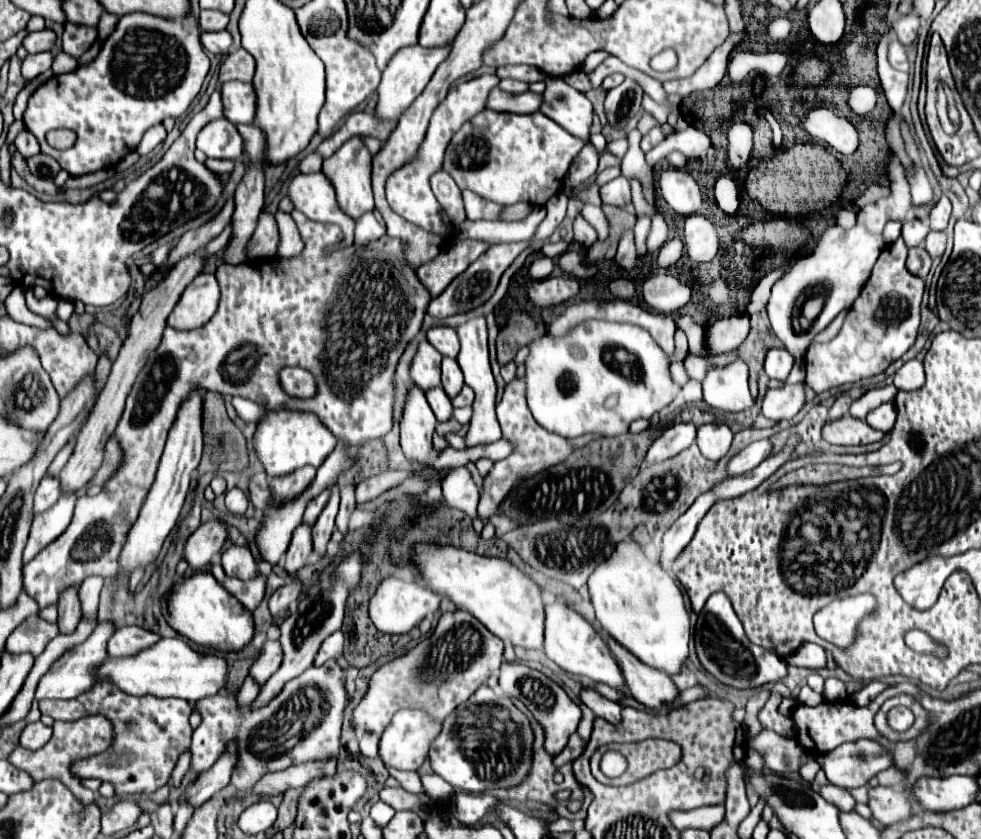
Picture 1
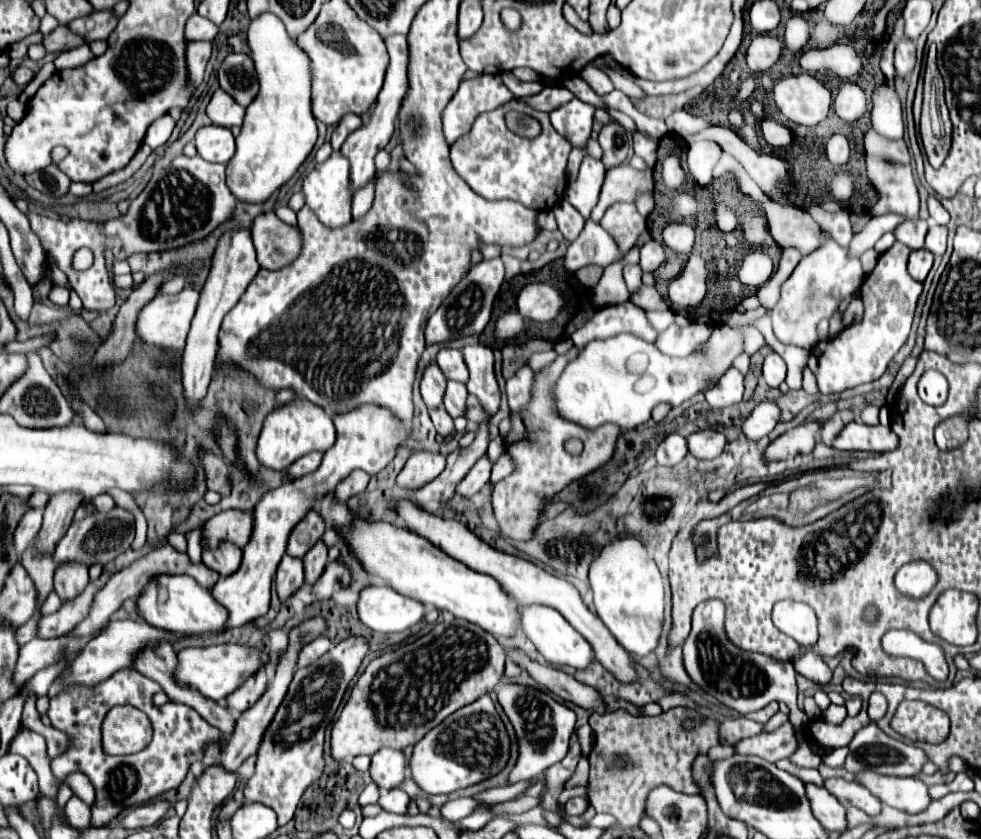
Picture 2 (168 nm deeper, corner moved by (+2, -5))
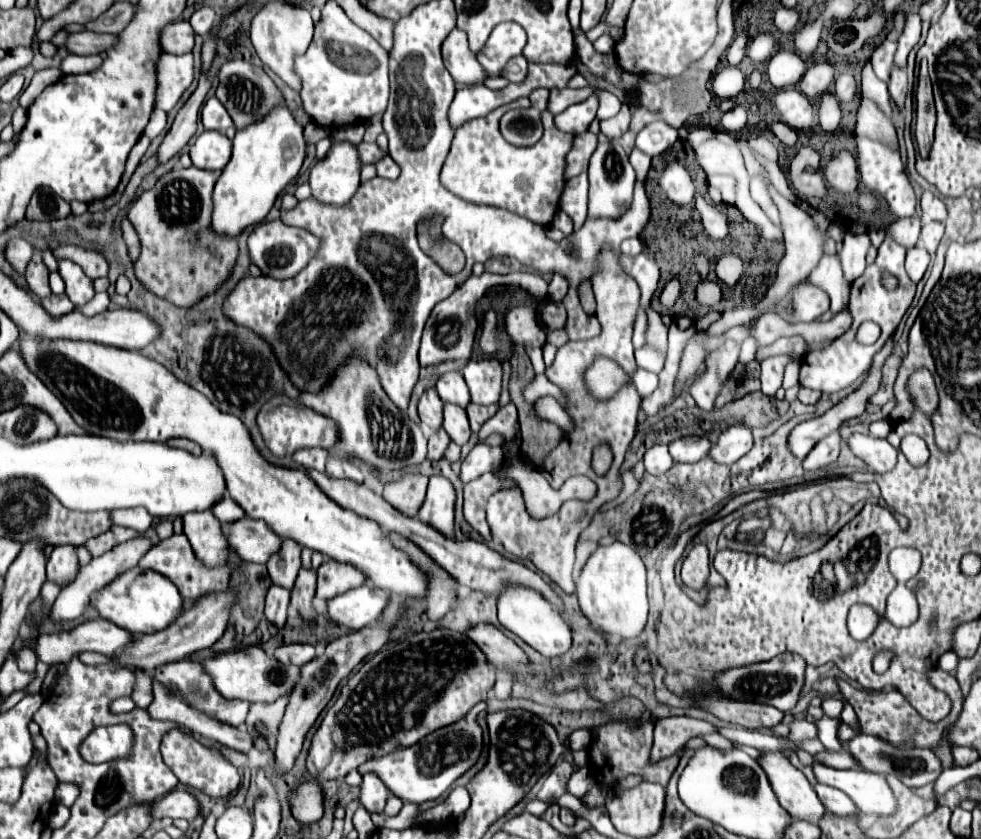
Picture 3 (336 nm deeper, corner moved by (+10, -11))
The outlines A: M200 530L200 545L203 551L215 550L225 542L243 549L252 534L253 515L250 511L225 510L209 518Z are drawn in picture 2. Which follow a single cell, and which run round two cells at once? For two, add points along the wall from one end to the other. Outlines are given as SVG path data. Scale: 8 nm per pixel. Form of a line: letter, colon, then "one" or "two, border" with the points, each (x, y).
A: one

